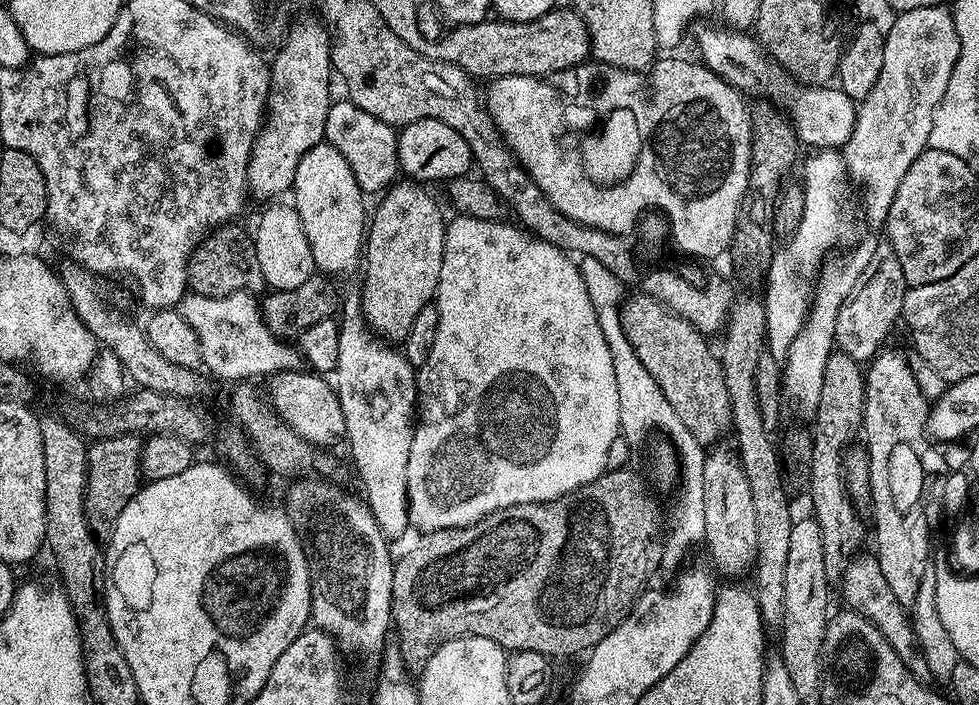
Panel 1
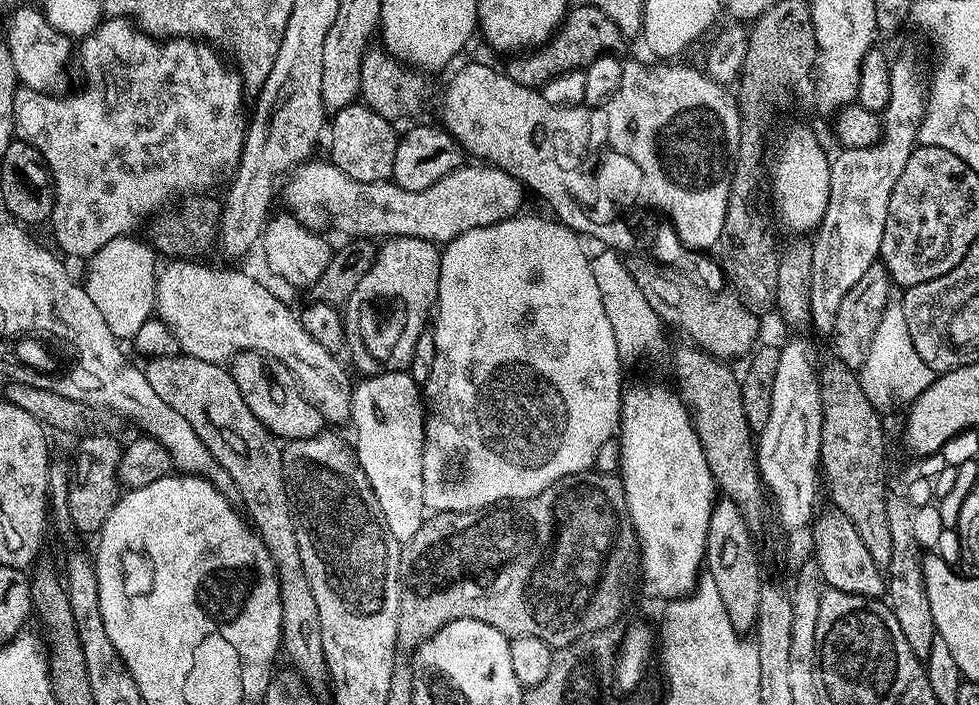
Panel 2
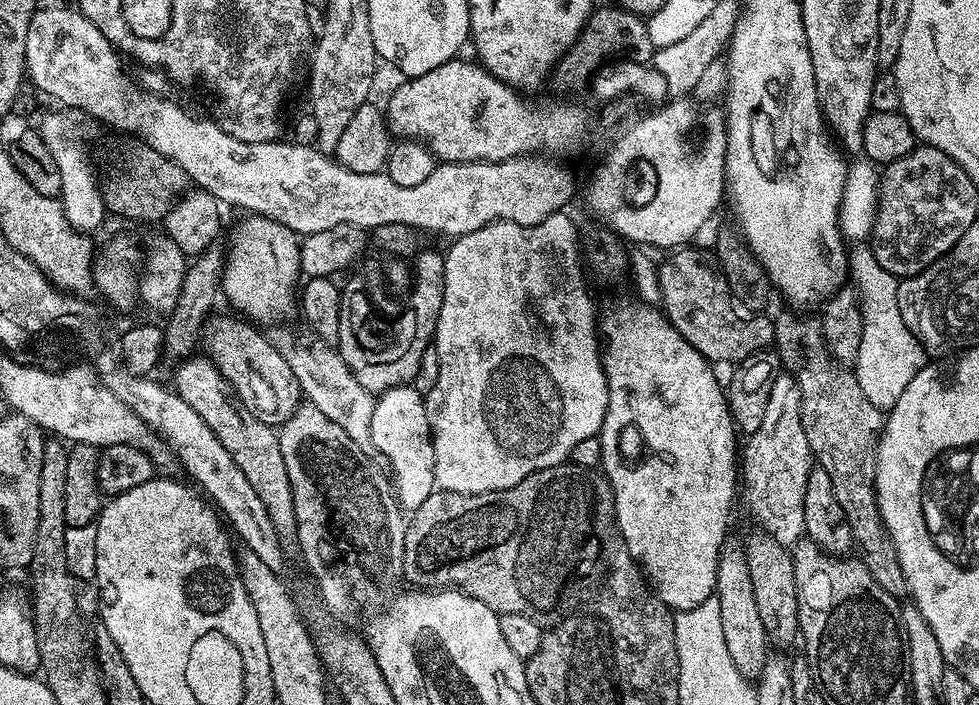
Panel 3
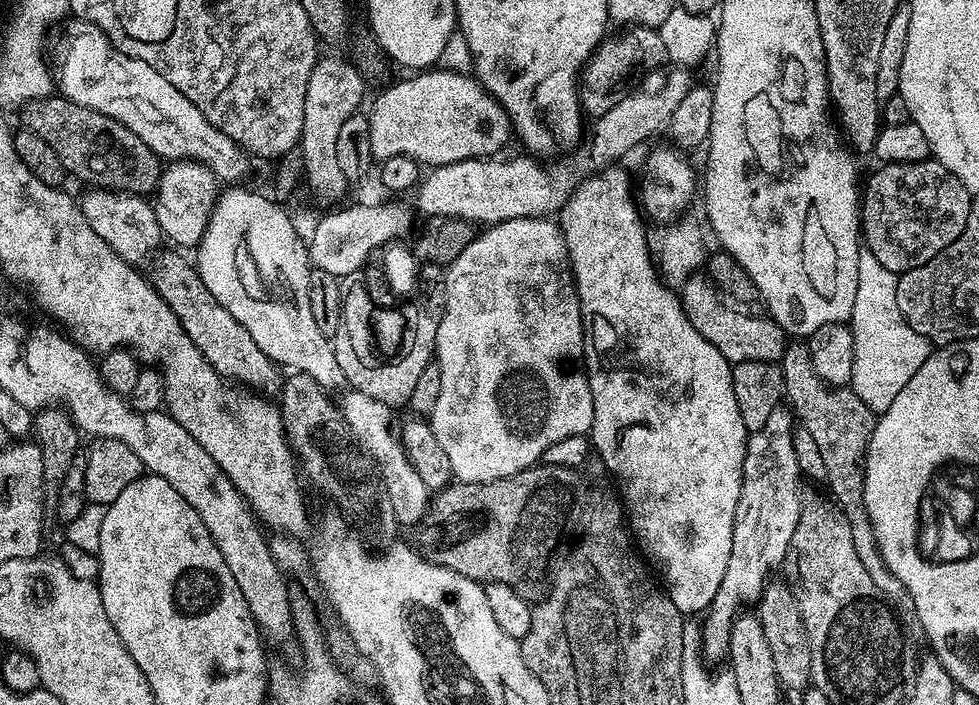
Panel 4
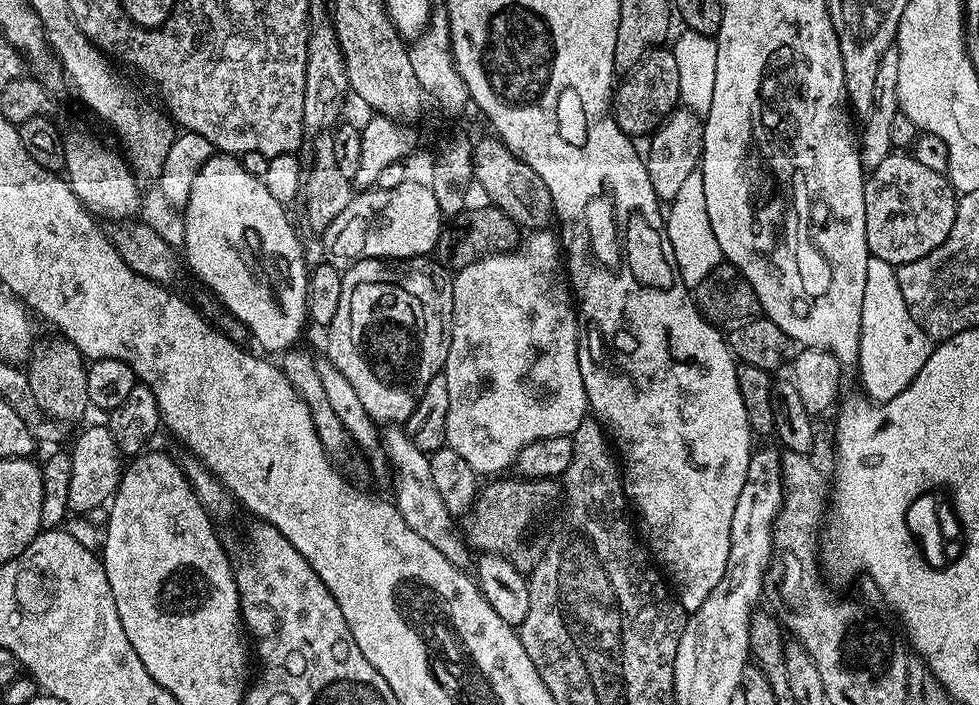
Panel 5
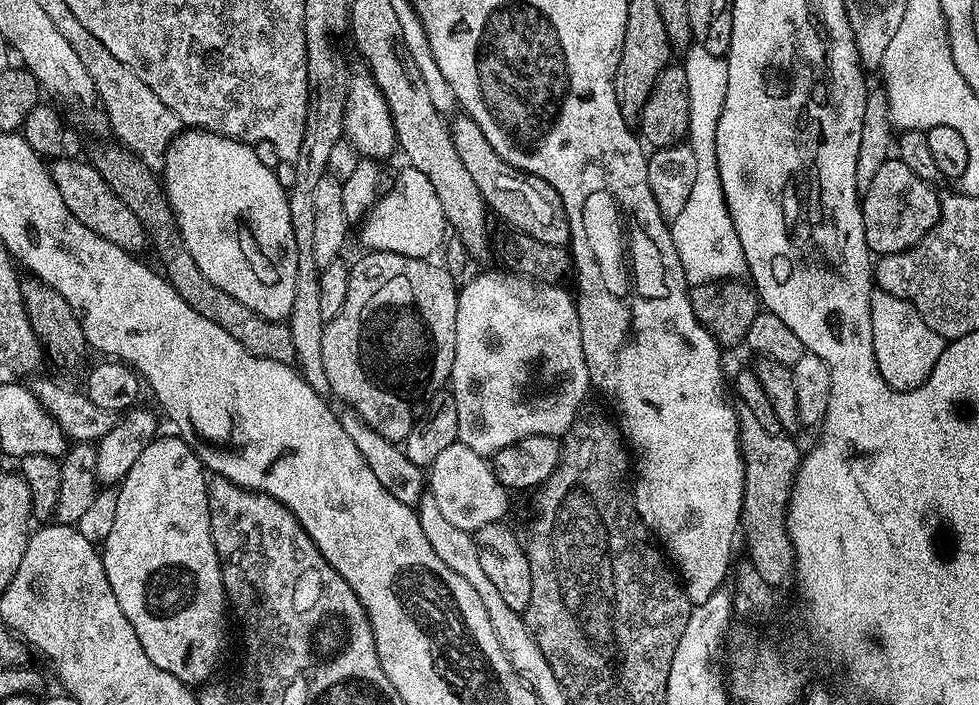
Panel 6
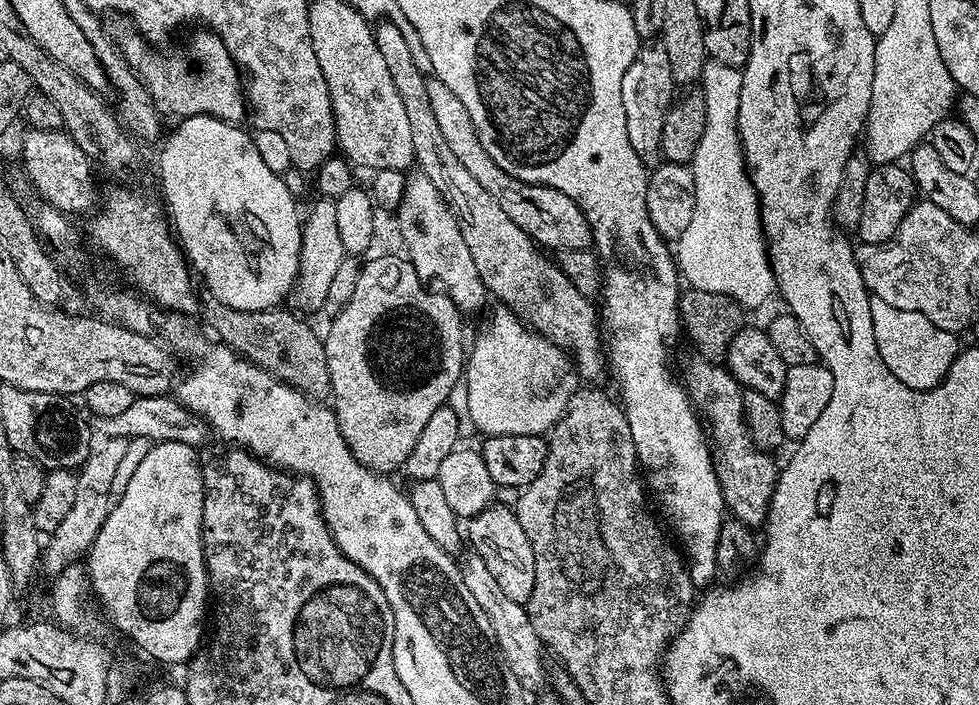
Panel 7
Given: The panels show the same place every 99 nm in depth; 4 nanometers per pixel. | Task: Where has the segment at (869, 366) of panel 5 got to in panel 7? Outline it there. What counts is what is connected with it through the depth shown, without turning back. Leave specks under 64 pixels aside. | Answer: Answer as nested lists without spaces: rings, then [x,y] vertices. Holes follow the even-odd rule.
[[[877,296],[870,299],[870,318],[874,322],[874,342],[878,342],[878,354],[882,354],[886,370],[915,392],[937,388],[962,351],[957,333],[934,326],[930,318],[914,310],[898,310],[898,306],[890,306],[890,302],[882,302]]]

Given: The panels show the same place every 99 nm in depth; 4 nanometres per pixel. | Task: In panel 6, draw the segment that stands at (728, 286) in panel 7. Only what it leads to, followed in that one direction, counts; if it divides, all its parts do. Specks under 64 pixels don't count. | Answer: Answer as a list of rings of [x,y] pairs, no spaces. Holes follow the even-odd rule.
[[[695,46],[689,47],[684,53],[682,66],[686,70],[686,86],[690,90],[690,126],[686,142],[694,150],[698,174],[682,214],[671,221],[670,227],[684,276],[689,285],[695,286],[711,280],[735,280],[743,277],[748,267],[742,254],[742,242],[738,242],[738,234],[732,225],[728,207],[724,204],[716,157],[716,131],[722,106],[726,102],[728,61],[725,57],[710,54],[710,50]]]

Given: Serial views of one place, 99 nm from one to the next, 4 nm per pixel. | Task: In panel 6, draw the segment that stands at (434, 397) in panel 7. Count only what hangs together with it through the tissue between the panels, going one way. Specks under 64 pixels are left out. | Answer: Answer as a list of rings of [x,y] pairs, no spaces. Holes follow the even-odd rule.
[[[365,251],[365,256],[355,265],[349,267],[350,287],[346,290],[346,302],[342,302],[342,310],[333,320],[327,321],[322,334],[322,366],[326,369],[326,378],[330,378],[332,387],[331,395],[337,396],[351,411],[356,412],[370,426],[387,440],[402,442],[410,434],[410,430],[416,425],[416,419],[422,415],[424,409],[428,407],[428,401],[436,397],[436,393],[441,391],[451,381],[452,367],[454,366],[454,346],[456,345],[456,311],[458,310],[458,283],[444,268],[439,268],[431,259],[420,259],[418,257],[406,257],[402,254]],[[384,324],[404,324],[404,332],[412,332],[412,336],[396,336],[396,340],[384,340]]]

